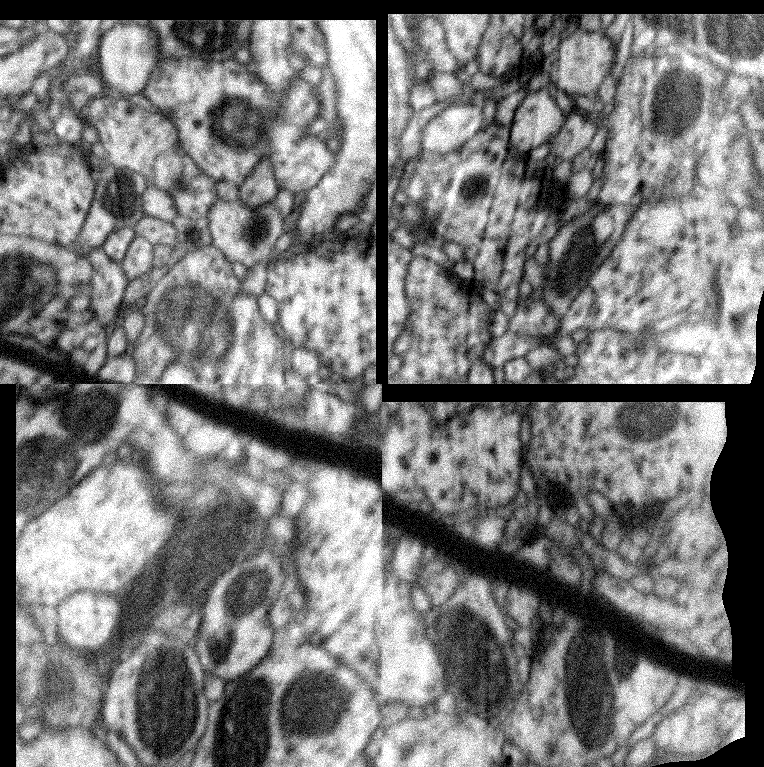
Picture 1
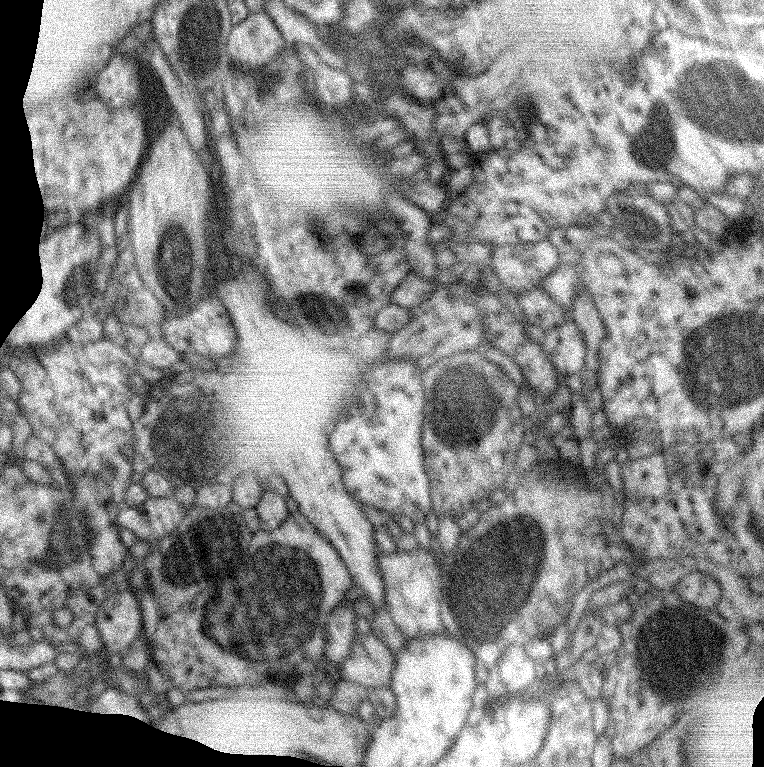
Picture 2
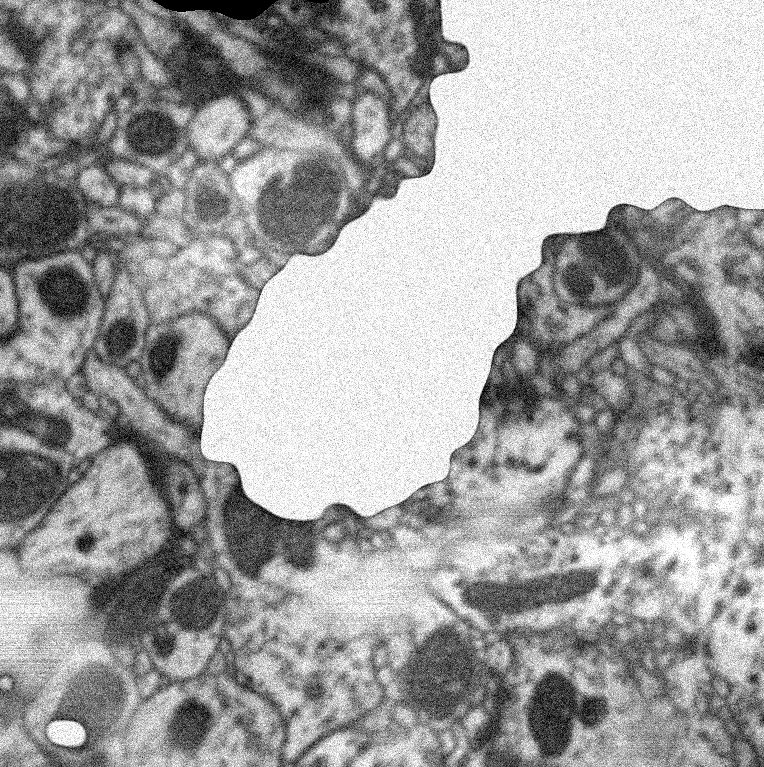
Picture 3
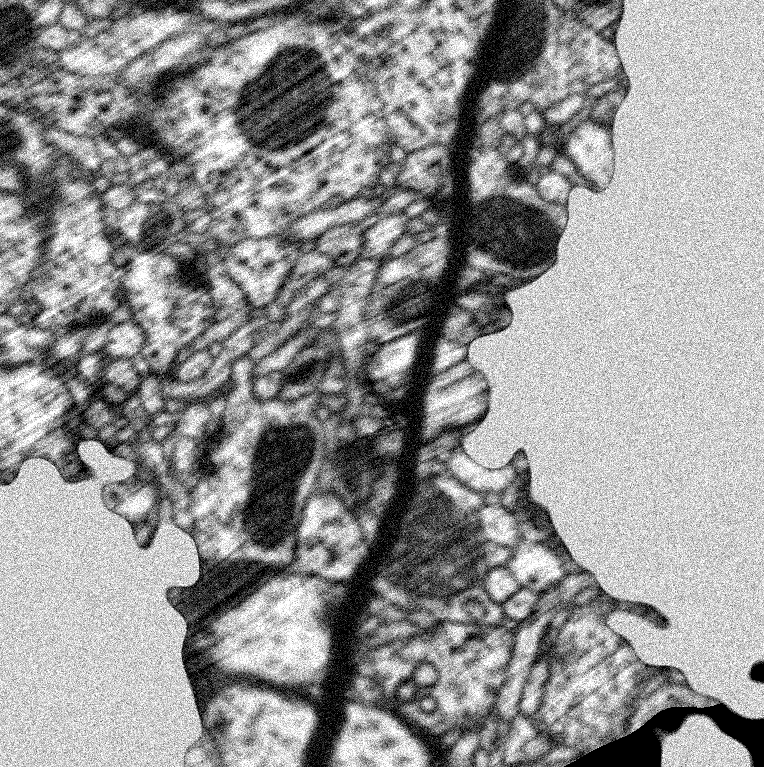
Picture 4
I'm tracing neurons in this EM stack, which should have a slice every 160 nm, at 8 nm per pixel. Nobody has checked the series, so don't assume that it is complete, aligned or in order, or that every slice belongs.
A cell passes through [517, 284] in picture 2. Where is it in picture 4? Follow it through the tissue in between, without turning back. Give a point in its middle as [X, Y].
[230, 311]

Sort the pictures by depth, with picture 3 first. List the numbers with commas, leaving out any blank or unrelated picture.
3, 1, 4, 2

